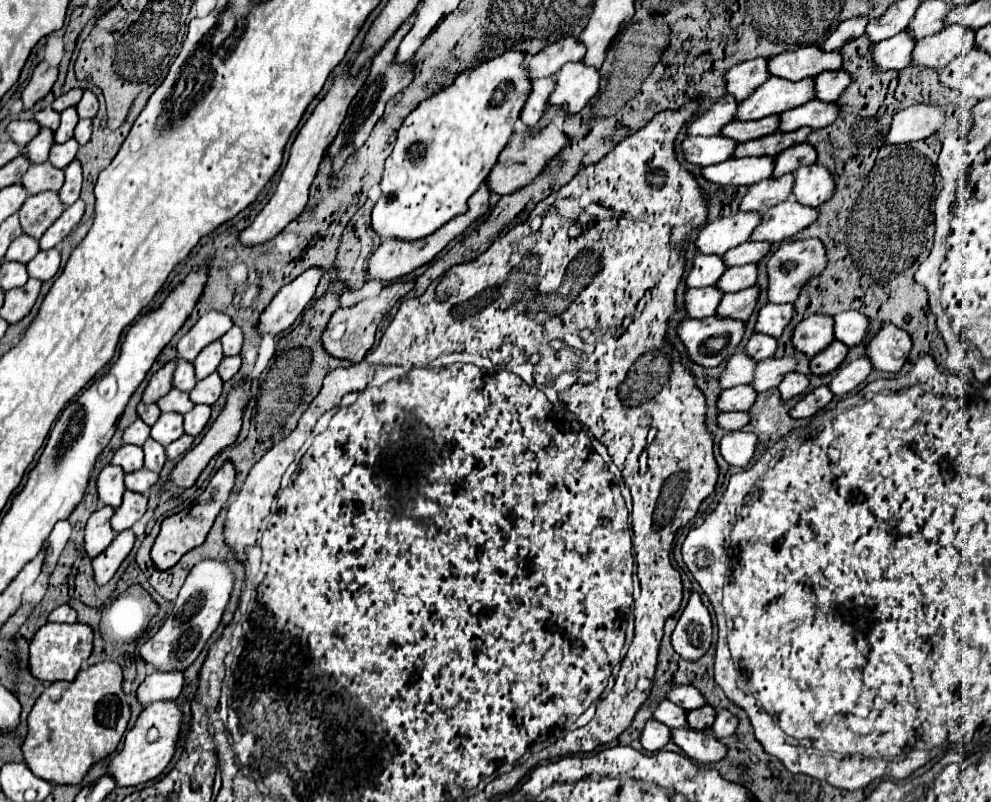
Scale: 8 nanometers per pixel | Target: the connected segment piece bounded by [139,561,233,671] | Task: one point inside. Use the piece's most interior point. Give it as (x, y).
(196, 614)

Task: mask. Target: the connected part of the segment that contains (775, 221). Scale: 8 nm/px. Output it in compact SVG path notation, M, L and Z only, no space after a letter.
M789 197L761 215L761 223L753 229L749 241L781 243L783 239L789 239L801 229L809 227L815 219L817 219L817 209L797 205L797 201Z

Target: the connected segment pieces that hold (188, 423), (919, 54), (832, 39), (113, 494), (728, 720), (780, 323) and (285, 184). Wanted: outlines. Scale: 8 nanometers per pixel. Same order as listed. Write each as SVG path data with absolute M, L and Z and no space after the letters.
M195 405L189 413L183 415L185 433L191 435L191 437L197 437L203 431L203 427L207 425L209 417L211 417L211 407L209 405Z
M953 25L949 29L939 31L933 37L925 37L925 41L917 41L911 53L911 65L927 69L943 69L953 57L965 55L971 49L973 49L973 33L961 29L961 25Z
M855 17L849 21L843 21L823 43L821 49L823 51L835 51L841 49L841 45L845 45L847 41L861 37L865 33L865 25L867 25L867 17Z
M105 465L105 469L99 473L97 497L103 505L115 507L115 509L121 505L121 497L125 491L123 477L125 477L125 473L121 473L121 469L117 469L115 465Z
M725 709L719 711L717 717L715 717L715 723L713 723L713 727L711 727L713 735L715 735L717 739L723 739L723 737L733 735L735 729L737 729L737 719L735 719L735 715L731 715L731 713L725 711Z
M765 305L757 313L755 321L755 333L765 333L771 337L779 337L789 323L789 317L793 313L793 305Z
M369 63L357 73L351 75L349 73L349 65L333 79L333 85L329 87L327 95L321 99L321 103L317 105L317 109L313 111L313 115L309 117L309 121L303 125L303 129L299 131L293 147L291 147L291 155L289 161L283 169L281 181L277 185L277 191L273 193L273 197L269 199L269 203L263 207L263 211L255 217L255 221L241 233L241 243L243 245L257 245L257 243L265 243L269 239L273 239L275 235L279 235L293 219L297 219L301 215L301 211L307 205L309 199L309 187L313 183L313 177L319 169L319 163L323 161L325 149L333 143L339 125L343 123L345 115L347 115L347 107L353 101L353 97L357 95L357 91L363 87L365 77L369 75Z

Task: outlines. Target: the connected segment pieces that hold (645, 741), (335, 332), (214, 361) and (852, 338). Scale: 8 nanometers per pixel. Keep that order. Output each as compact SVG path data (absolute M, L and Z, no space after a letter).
M649 719L641 731L641 745L645 751L659 751L663 745L669 743L669 729L665 725L657 725L657 721Z
M413 281L393 283L393 285L383 287L383 291L381 291L379 295L375 295L375 297L371 297L371 299L363 299L363 301L359 301L359 303L357 303L355 307L351 307L351 309L337 309L337 311L331 315L327 327L325 327L323 335L321 335L321 345L323 345L325 353L327 353L329 357L335 357L335 359L347 359L347 361L351 361L351 363L359 363L359 361L367 355L367 351L373 347L375 331L377 331L377 325L379 325L379 321L383 319L383 315L385 315L387 311L391 311L391 307L393 307L397 301L401 301L401 299L413 289L413 285L415 285Z
M215 341L215 343L207 345L207 347L197 355L197 359L193 361L195 377L197 377L197 379L205 379L207 375L211 375L211 373L217 369L217 365L221 363L221 359L223 359L221 343Z
M845 311L833 317L833 337L849 347L859 345L867 333L869 319L857 311Z

